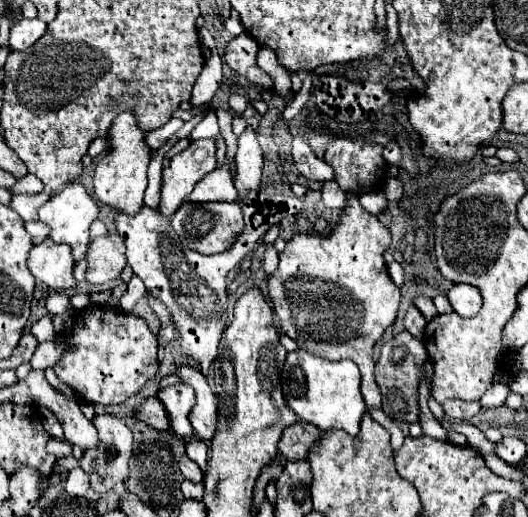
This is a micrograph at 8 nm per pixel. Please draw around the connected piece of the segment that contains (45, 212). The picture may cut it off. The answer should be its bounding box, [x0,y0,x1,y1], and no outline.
[39,181,101,263]

